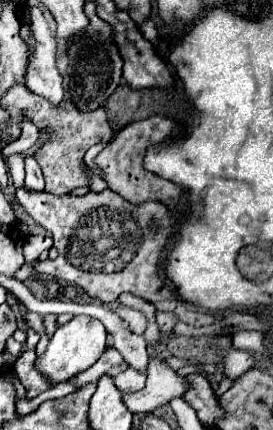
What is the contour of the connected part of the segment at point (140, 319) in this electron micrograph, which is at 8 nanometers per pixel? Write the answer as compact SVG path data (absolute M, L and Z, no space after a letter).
M119 307L115 309L115 313L129 323L131 331L137 333L137 335L143 335L145 329L147 329L147 317L143 311L137 311L137 309L129 309L129 307Z

